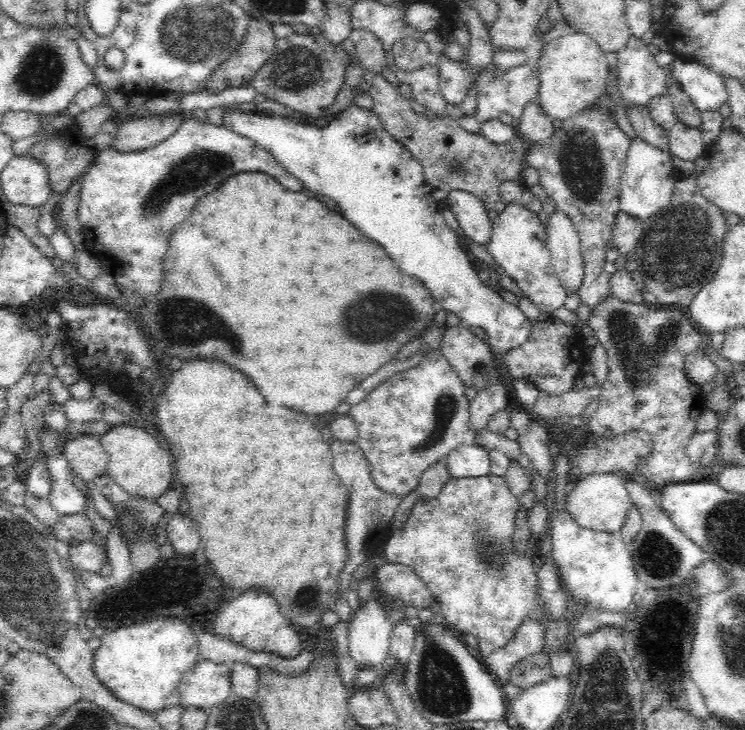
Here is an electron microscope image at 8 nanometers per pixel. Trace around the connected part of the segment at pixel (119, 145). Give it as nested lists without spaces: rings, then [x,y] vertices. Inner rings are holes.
[[[150,116],[146,120],[128,120],[118,128],[116,140],[112,142],[112,150],[116,154],[130,154],[130,152],[144,152],[172,136],[180,128],[182,120],[168,116]]]

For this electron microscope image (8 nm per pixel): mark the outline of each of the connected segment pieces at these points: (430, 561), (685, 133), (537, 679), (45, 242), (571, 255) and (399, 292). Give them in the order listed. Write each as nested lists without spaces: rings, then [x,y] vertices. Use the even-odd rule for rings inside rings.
[[[450,478],[442,494],[436,500],[422,500],[414,506],[408,522],[392,534],[388,540],[382,562],[400,564],[410,568],[420,582],[432,592],[436,602],[442,604],[440,614],[446,616],[446,624],[454,626],[462,634],[474,634],[480,642],[480,658],[486,658],[496,652],[496,648],[504,648],[516,634],[516,628],[526,616],[540,618],[544,616],[544,608],[538,602],[538,568],[532,564],[534,550],[518,556],[512,548],[512,534],[516,526],[516,518],[520,512],[520,500],[510,494],[508,480],[488,478]]]
[[[678,122],[668,132],[668,144],[670,144],[668,152],[672,154],[672,158],[680,158],[680,160],[688,160],[688,162],[708,156],[708,150],[710,150],[710,146],[704,144],[700,126],[692,128],[682,122]]]
[[[534,652],[532,656],[516,662],[508,670],[508,682],[520,686],[522,690],[534,688],[544,680],[548,680],[550,676],[552,676],[552,664],[550,664],[550,656],[544,652]]]
[[[4,200],[4,212],[8,218],[8,224],[18,228],[48,260],[52,260],[56,256],[54,246],[50,246],[50,238],[46,238],[40,228],[38,228],[38,220],[40,220],[40,208],[34,206],[22,206],[22,204],[12,204],[8,200]]]
[[[556,212],[546,224],[552,268],[568,294],[580,294],[584,284],[584,258],[580,236],[564,212]]]
[[[264,172],[236,174],[228,178],[224,184],[220,184],[220,188],[216,188],[212,196],[206,196],[196,204],[192,216],[184,224],[180,224],[172,234],[172,252],[168,252],[166,258],[166,272],[168,280],[164,284],[162,296],[158,296],[154,302],[148,302],[142,312],[134,314],[136,318],[142,318],[138,322],[142,322],[142,326],[146,328],[144,332],[148,340],[166,354],[178,356],[182,362],[186,362],[186,358],[204,356],[230,362],[232,366],[236,366],[252,378],[252,382],[262,394],[266,416],[280,416],[282,408],[292,408],[292,412],[300,412],[306,418],[308,414],[322,416],[326,412],[334,412],[334,408],[338,408],[346,400],[350,390],[354,390],[362,380],[366,380],[366,376],[380,372],[384,364],[396,358],[400,348],[404,348],[410,340],[424,336],[436,322],[442,320],[442,310],[436,304],[432,292],[416,276],[404,276],[398,264],[392,258],[388,258],[388,254],[384,254],[384,248],[380,248],[380,244],[364,238],[364,234],[338,212],[330,210],[328,206],[324,210],[320,200],[306,198],[300,192],[286,190],[274,176]]]

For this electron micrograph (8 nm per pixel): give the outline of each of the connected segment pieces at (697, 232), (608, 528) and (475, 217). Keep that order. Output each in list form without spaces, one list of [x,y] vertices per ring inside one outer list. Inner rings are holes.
[[[680,176],[680,180],[676,182],[676,190],[672,196],[672,202],[658,210],[648,222],[642,222],[644,226],[644,236],[638,242],[636,250],[634,250],[634,262],[636,262],[636,272],[640,272],[644,286],[642,290],[642,298],[646,306],[654,306],[654,304],[678,304],[680,308],[688,308],[692,298],[696,298],[696,294],[708,286],[716,274],[716,270],[720,268],[722,262],[722,240],[724,234],[728,230],[726,220],[722,218],[722,208],[710,204],[702,194],[700,188],[696,184],[696,178],[692,176]]]
[[[590,474],[580,480],[574,480],[568,488],[566,512],[572,516],[572,520],[576,520],[580,528],[620,534],[620,528],[624,526],[630,510],[632,510],[632,502],[618,474]]]
[[[452,190],[446,202],[460,224],[460,234],[470,236],[476,242],[476,248],[478,244],[486,244],[492,234],[492,220],[488,218],[484,202],[466,190]]]

